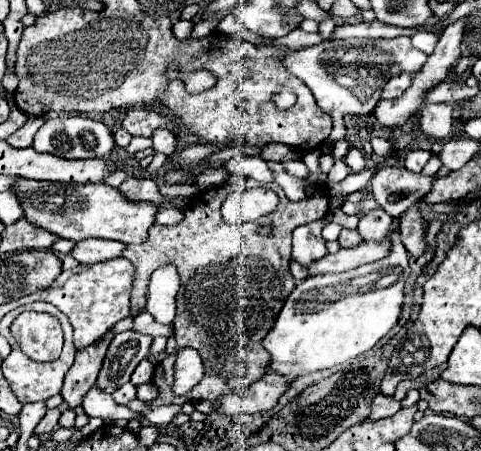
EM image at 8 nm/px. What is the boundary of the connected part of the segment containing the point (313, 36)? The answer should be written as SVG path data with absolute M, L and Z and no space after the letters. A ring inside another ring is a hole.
M295 29L289 35L275 39L273 43L275 45L285 45L289 49L303 49L303 47L313 47L313 45L321 43L321 37L319 37L319 33L305 33L301 29Z

